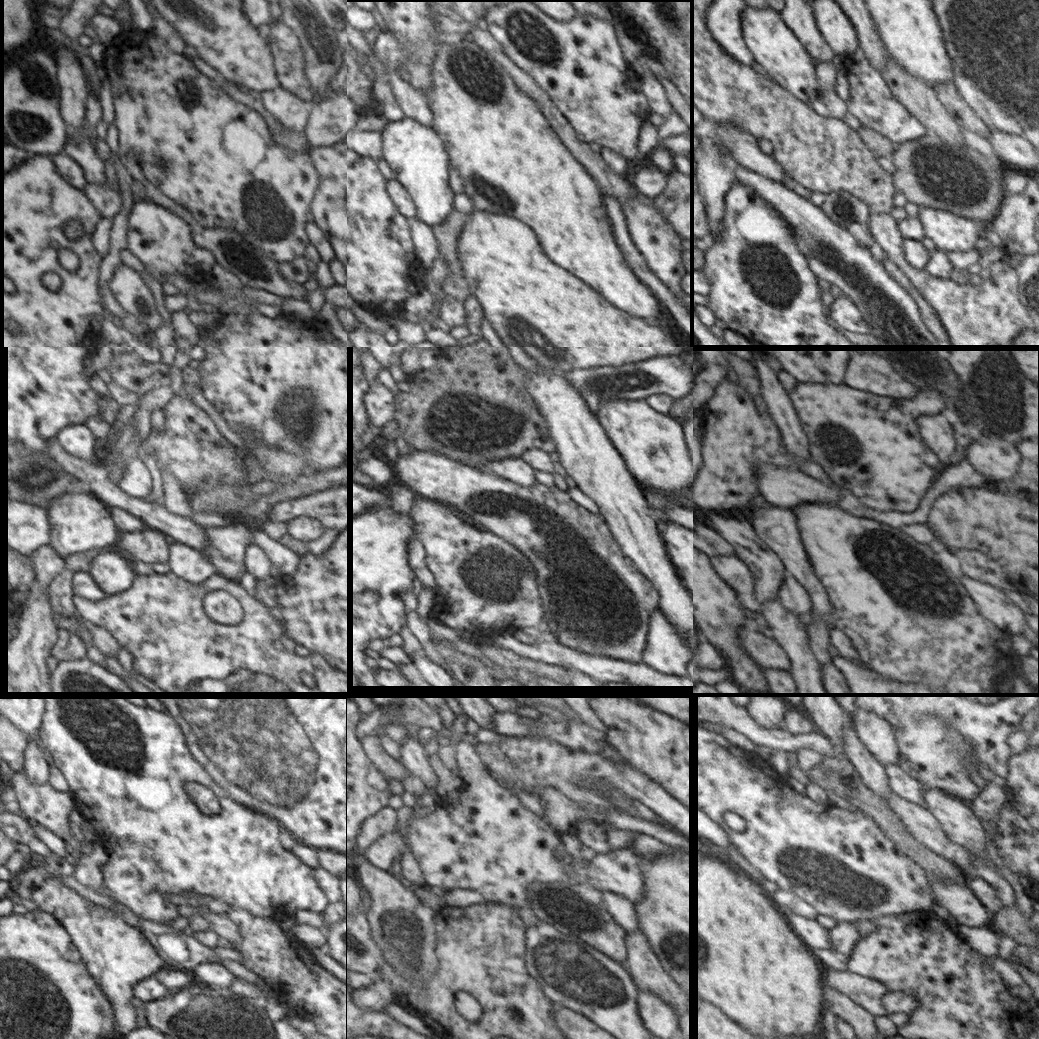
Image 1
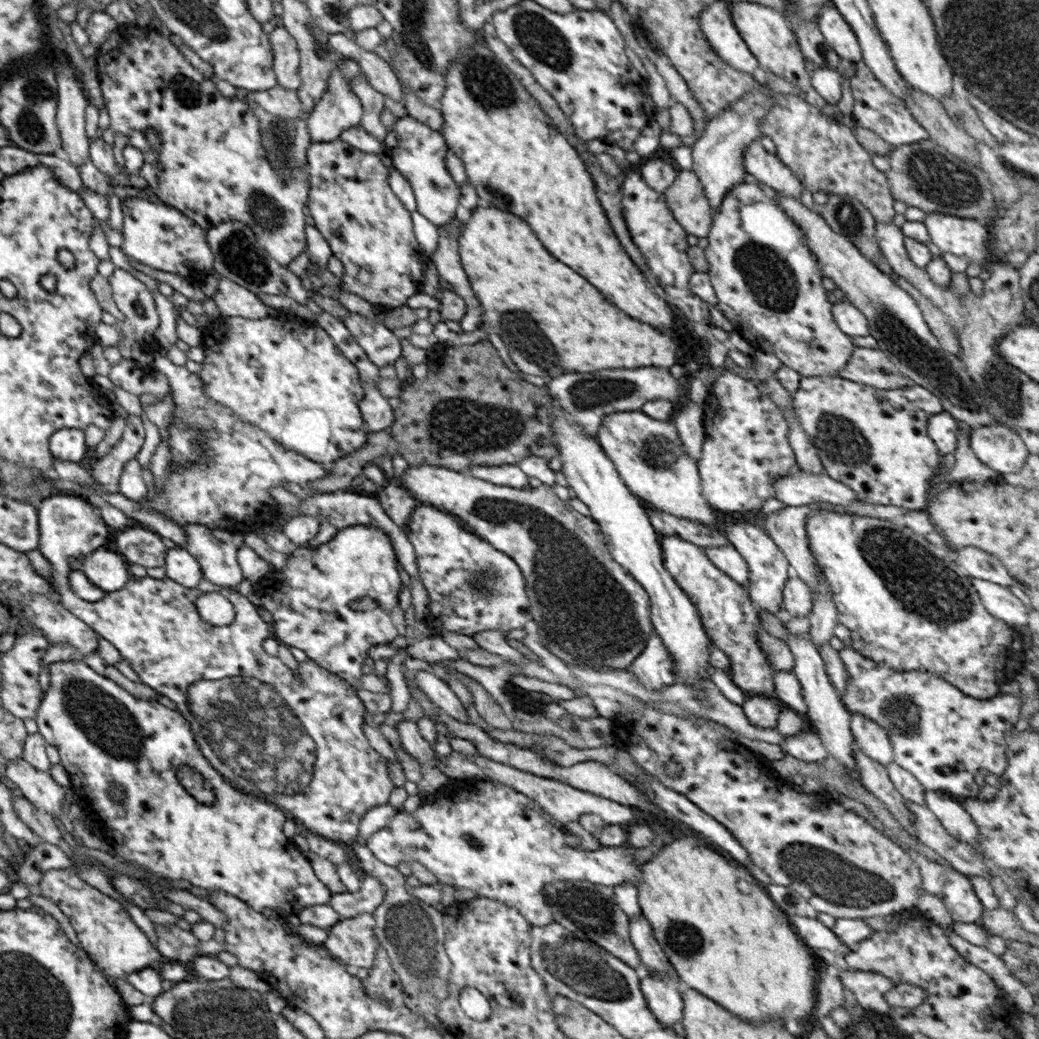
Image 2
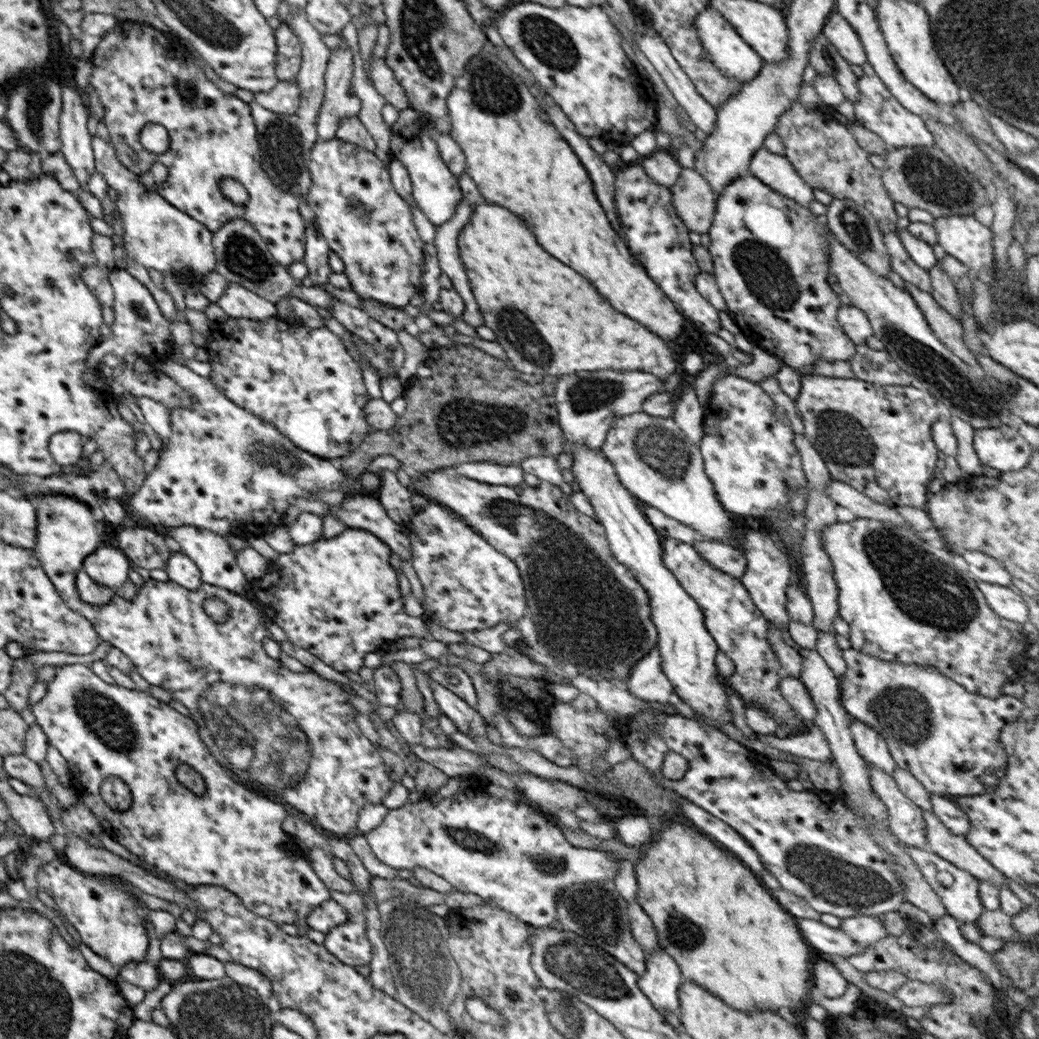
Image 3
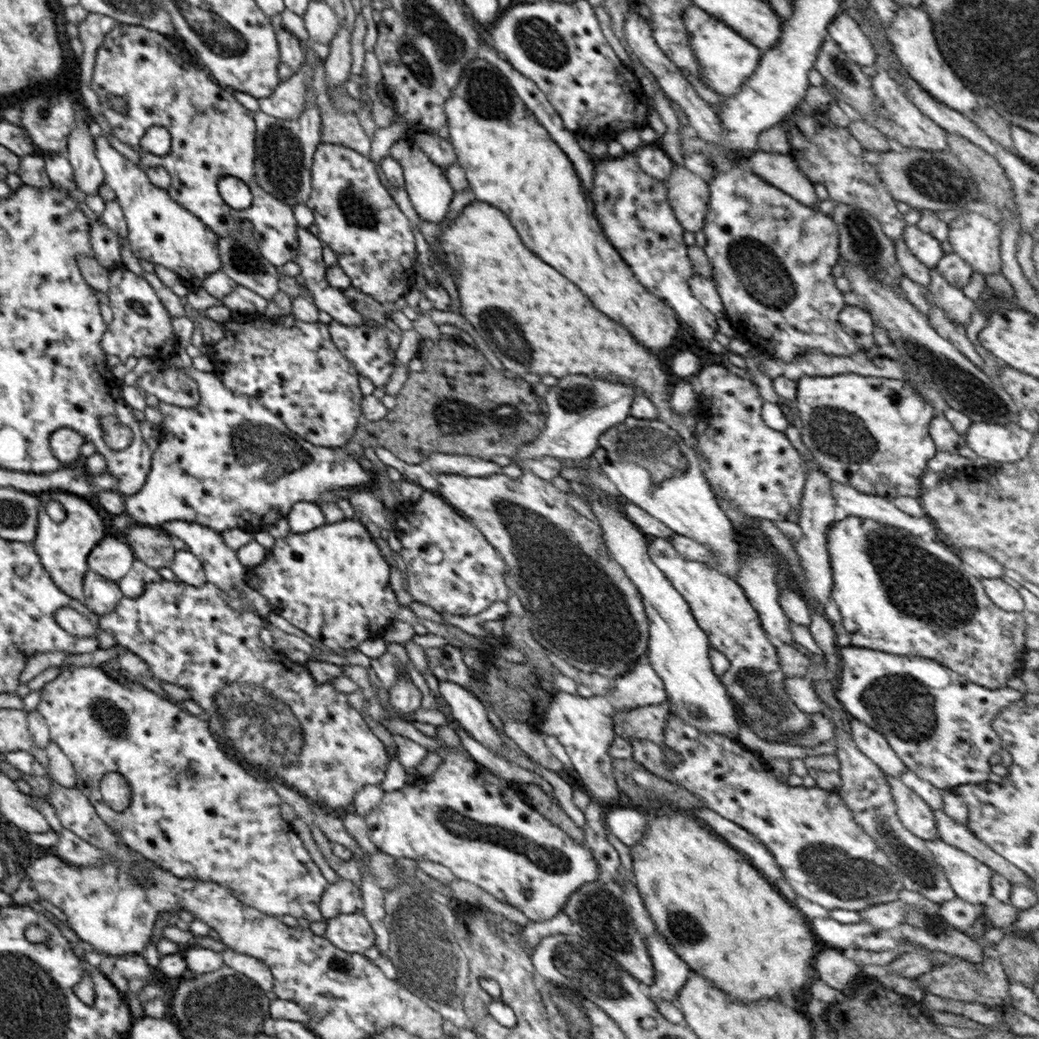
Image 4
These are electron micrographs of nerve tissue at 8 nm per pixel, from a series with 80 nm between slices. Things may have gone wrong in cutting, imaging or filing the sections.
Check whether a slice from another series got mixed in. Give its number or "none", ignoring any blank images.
none

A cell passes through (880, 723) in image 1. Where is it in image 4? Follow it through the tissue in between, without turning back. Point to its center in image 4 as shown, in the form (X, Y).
(870, 742)

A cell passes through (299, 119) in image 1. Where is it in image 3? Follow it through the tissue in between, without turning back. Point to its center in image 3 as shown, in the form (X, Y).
(285, 99)

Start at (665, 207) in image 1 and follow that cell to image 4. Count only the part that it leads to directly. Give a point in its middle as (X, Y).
(689, 194)

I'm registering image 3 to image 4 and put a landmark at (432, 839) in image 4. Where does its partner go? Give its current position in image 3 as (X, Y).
(431, 852)

